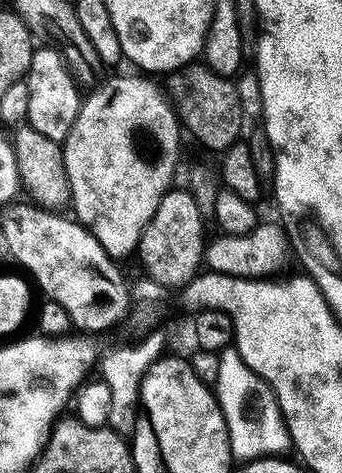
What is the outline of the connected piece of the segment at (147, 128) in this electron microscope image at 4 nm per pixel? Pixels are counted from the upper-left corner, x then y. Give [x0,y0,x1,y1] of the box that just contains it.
[62,73,184,261]

